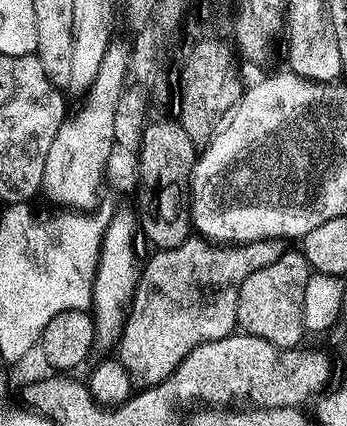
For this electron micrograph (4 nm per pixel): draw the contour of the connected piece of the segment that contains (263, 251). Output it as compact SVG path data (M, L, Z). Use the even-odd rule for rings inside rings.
M190 238L179 246L154 251L148 262L142 265L133 300L119 334L121 340L117 358L127 370L134 389L150 388L165 381L178 364L183 362L183 358L187 358L187 354L195 350L195 346L234 335L238 327L239 286L243 286L243 282L247 282L247 278L251 278L255 270L271 266L271 262L275 262L275 258L286 251L287 244L284 240L256 240L246 244L210 246L201 238Z

